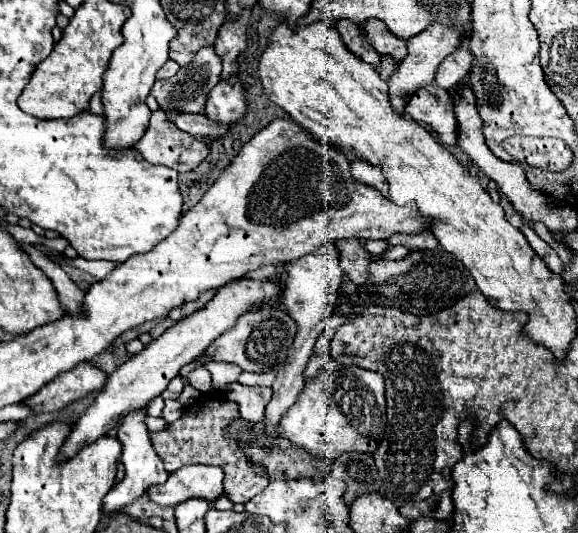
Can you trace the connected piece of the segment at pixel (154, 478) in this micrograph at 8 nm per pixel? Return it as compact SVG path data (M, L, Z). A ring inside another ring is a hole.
M144 408L136 410L136 412L130 412L120 428L118 428L118 440L122 444L122 462L124 462L124 468L126 468L126 476L120 484L116 484L112 488L112 492L108 492L102 500L102 506L104 506L104 512L106 514L120 514L124 512L124 508L132 502L136 502L142 494L146 494L146 490L154 484L164 484L166 478L168 478L168 472L164 470L164 464L162 460L156 456L156 452L152 450L152 444L150 444L150 436L148 436L148 428L144 424L144 418L146 418L146 412Z

